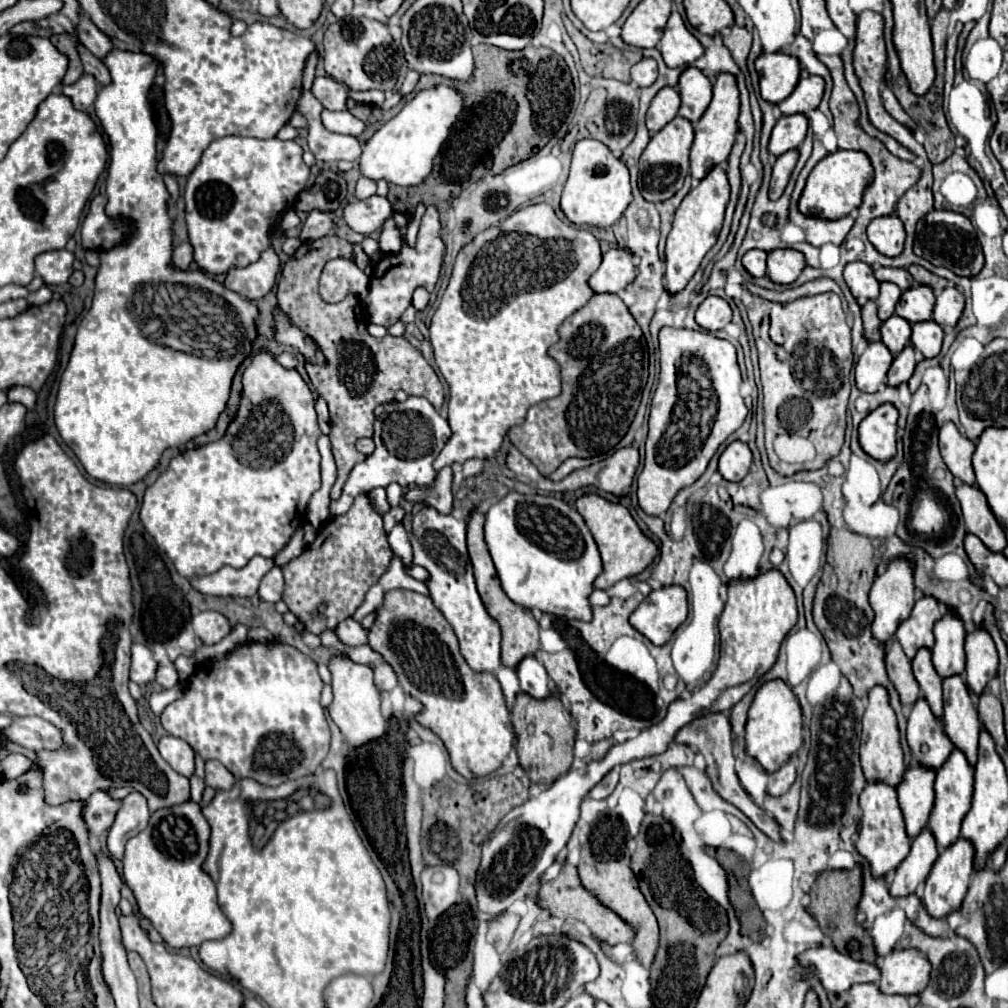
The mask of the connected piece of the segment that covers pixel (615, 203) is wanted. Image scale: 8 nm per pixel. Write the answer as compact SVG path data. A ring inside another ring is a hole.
M583 139L573 149L571 171L561 195L561 211L573 225L587 225L607 229L611 227L631 203L631 185L627 167L613 157L613 153L593 139Z

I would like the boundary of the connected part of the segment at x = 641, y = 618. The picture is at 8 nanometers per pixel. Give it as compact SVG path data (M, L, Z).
M679 585L661 587L651 591L639 609L631 613L631 625L645 635L653 645L663 645L675 633L675 629L687 619L687 593Z

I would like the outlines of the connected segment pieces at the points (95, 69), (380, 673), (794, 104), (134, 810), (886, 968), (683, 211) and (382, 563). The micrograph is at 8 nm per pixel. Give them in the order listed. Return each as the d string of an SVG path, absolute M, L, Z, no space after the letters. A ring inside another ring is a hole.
M81 43L77 45L77 49L79 49L81 63L83 63L83 67L85 67L85 73L93 75L99 85L107 85L111 77L109 77L109 73L107 73L107 67L101 63L101 59L97 59L97 57L95 57L87 47L83 47Z
M377 663L375 667L375 685L379 691L391 691L397 685L397 677L387 663Z
M809 75L805 79L801 79L797 83L797 87L793 89L793 93L779 103L781 115L813 111L823 97L823 85L825 85L823 79L817 75Z
M131 793L123 799L117 817L107 833L107 853L111 859L123 859L125 843L135 833L141 833L147 827L151 813L147 809L147 801L141 793Z
M915 949L893 951L879 961L879 991L887 995L919 995L929 981L931 965Z
M713 167L713 171L705 179L701 179L697 187L693 187L689 195L683 199L683 203L679 205L675 213L673 229L667 237L667 247L665 247L665 289L667 293L675 295L681 289L685 289L689 279L699 269L707 251L715 245L717 235L723 225L727 201L729 201L727 175L721 167Z
M361 493L355 499L353 507L345 515L333 517L329 521L329 525L323 525L323 529L319 529L319 533L317 533L315 543L307 545L307 549L295 561L291 561L283 567L283 575L285 575L283 601L287 603L289 611L295 613L295 617L303 622L307 631L320 635L326 629L334 629L339 621L347 619L349 611L355 611L363 603L365 593L387 571L393 557L395 557L395 553L389 547L387 533L383 529L383 517L373 509L367 493ZM322 604L326 606L326 609L323 614L319 614L318 609Z

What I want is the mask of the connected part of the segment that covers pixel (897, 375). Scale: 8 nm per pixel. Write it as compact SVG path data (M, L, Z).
M907 345L895 359L887 373L887 385L899 387L901 383L907 383L915 371L915 351L911 345Z

